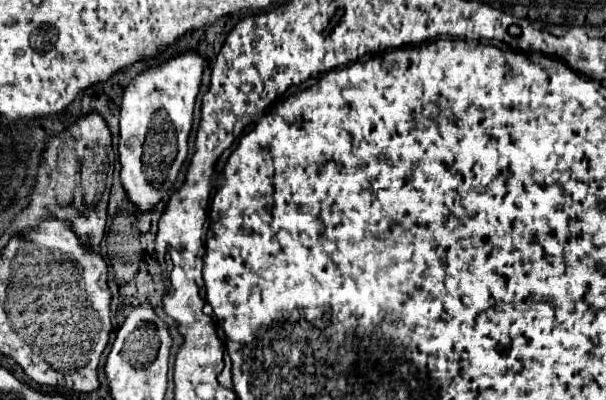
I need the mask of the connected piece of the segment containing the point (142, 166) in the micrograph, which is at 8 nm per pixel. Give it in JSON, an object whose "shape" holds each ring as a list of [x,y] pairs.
{"shape":[[[183,52],[157,68],[149,68],[137,76],[123,94],[119,124],[119,162],[121,182],[127,198],[145,214],[155,210],[161,200],[167,200],[189,154],[189,132],[193,122],[195,98],[199,94],[203,60],[195,52]]]}

